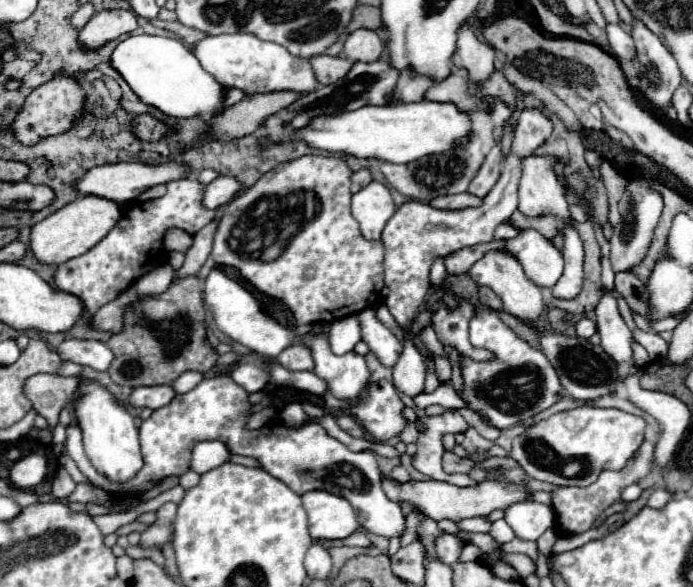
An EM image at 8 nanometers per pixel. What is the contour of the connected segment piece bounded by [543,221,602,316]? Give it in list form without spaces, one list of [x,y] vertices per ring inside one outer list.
[[[589,221],[585,223],[575,223],[579,235],[585,241],[585,281],[580,294],[572,300],[563,300],[552,296],[550,288],[543,288],[543,296],[549,297],[549,302],[545,303],[546,313],[557,307],[568,311],[575,316],[582,316],[594,310],[598,304],[601,291],[601,263],[599,263],[599,243],[595,239],[593,227]]]

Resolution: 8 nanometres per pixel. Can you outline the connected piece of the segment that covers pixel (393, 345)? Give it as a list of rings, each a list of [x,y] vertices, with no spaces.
[[[365,309],[361,313],[357,313],[357,319],[361,323],[361,339],[369,345],[369,349],[377,355],[377,359],[387,365],[393,367],[397,363],[397,357],[403,349],[403,345],[397,341],[397,337],[377,319],[375,309]]]

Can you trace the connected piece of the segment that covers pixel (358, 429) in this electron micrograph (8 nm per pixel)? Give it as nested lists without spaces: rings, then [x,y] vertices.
[[[349,415],[339,417],[339,419],[337,419],[337,425],[339,425],[343,431],[347,431],[349,435],[353,435],[353,437],[363,437],[363,435],[365,435],[365,429],[363,429],[353,417],[349,417]]]

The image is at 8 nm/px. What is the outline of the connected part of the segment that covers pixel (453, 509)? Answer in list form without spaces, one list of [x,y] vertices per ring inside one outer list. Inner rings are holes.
[[[385,477],[381,481],[381,485],[383,485],[385,495],[391,501],[401,503],[403,499],[407,499],[413,505],[413,509],[421,511],[423,515],[429,515],[435,521],[451,519],[459,522],[466,518],[487,517],[495,509],[507,511],[515,503],[531,501],[531,491],[527,489],[525,483],[507,483],[507,481],[479,481],[473,487],[457,487],[453,483],[433,481],[433,479],[431,481],[415,481],[415,479],[409,479],[405,483],[399,483],[395,479]]]

